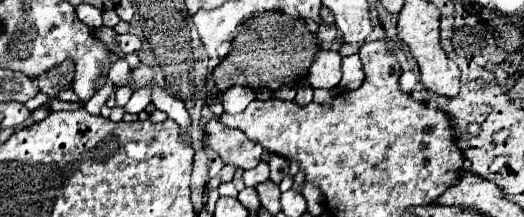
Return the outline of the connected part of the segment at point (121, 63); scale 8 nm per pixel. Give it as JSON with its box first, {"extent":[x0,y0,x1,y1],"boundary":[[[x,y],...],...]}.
{"extent":[107,58,133,88],"boundary":[[[119,58],[119,60],[111,66],[107,78],[109,78],[115,86],[129,86],[129,88],[131,88],[131,84],[133,84],[133,82],[131,82],[131,70],[129,70],[129,66],[127,66],[127,62],[125,62],[123,58]]]}

